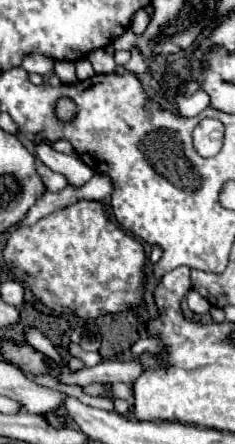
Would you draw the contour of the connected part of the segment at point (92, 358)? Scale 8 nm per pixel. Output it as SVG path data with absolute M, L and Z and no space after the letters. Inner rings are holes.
M69 344L69 352L71 352L71 356L83 360L85 366L97 366L97 364L102 361L99 352L85 352L85 350L81 350L77 344Z

